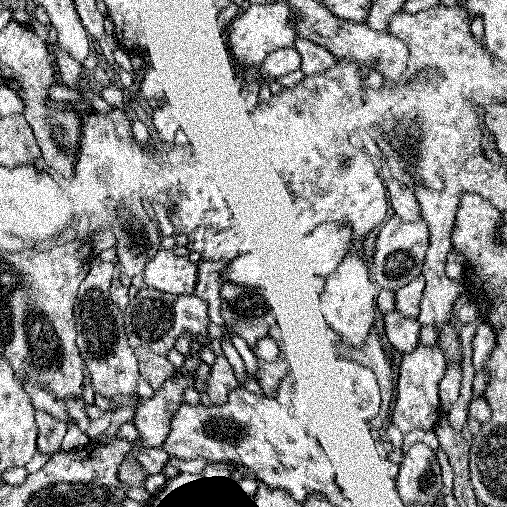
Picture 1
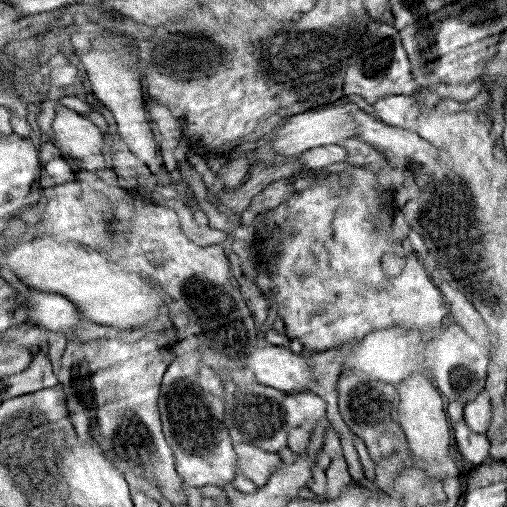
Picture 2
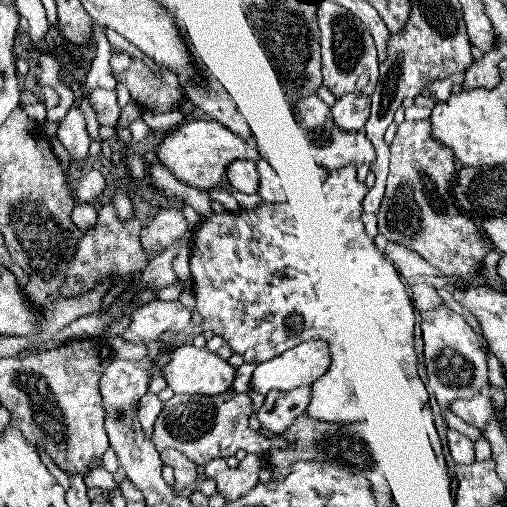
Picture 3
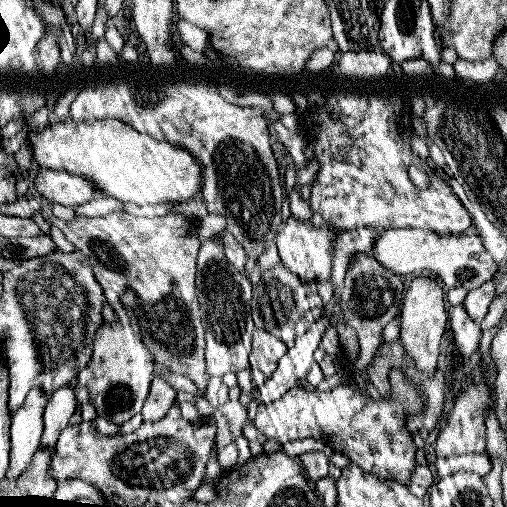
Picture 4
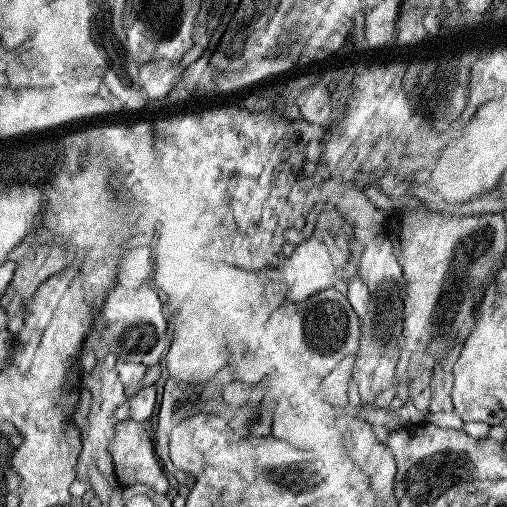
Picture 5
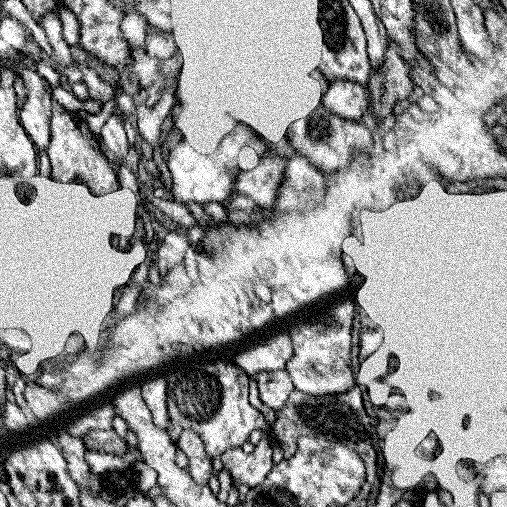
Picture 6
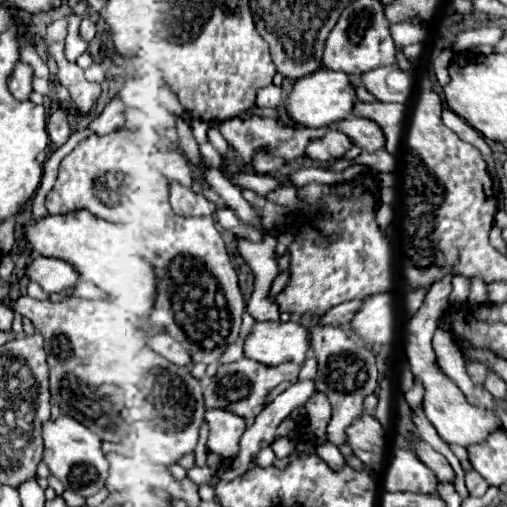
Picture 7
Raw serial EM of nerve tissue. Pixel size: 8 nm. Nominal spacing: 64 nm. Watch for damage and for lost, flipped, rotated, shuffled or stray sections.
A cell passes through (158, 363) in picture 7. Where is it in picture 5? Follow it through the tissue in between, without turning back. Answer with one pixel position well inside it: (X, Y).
(382, 336)

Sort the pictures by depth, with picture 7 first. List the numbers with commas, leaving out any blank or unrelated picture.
7, 4, 2, 1, 5, 3, 6

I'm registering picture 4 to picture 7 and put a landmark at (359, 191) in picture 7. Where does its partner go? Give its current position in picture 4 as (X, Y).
(389, 111)

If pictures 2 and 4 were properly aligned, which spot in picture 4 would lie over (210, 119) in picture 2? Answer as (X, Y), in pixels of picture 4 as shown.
(251, 35)

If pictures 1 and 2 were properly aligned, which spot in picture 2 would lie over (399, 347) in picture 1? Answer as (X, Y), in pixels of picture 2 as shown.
(469, 459)

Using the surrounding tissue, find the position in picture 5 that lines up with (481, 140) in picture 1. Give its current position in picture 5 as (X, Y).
(39, 218)

